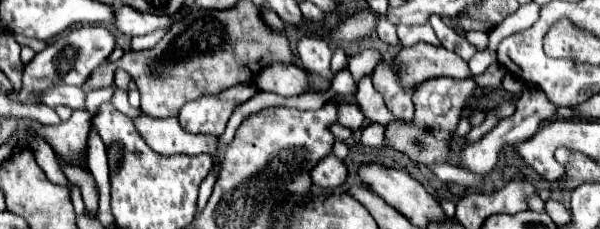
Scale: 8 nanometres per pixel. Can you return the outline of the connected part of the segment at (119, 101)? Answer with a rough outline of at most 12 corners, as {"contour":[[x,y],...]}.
{"contour":[[115,89],[111,102],[133,120],[144,115],[130,106],[127,92]]}

